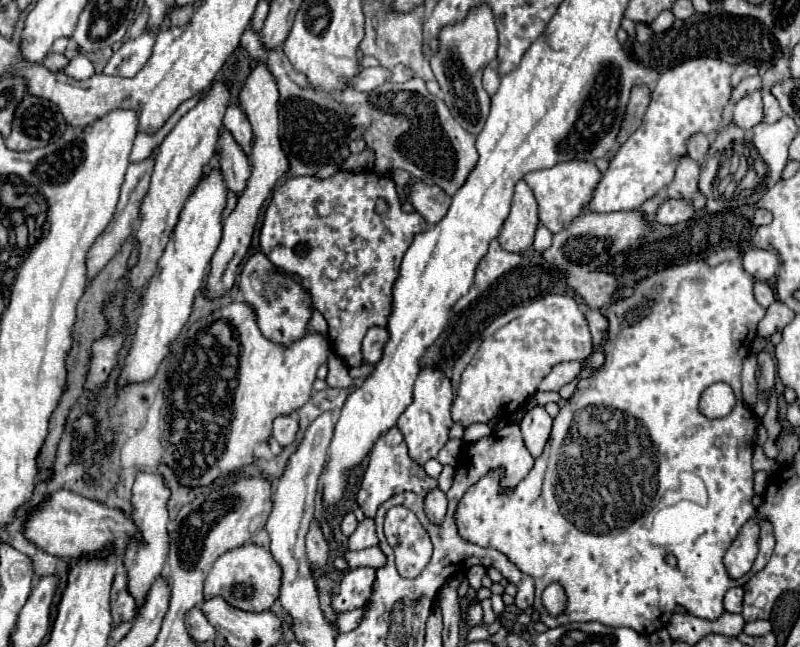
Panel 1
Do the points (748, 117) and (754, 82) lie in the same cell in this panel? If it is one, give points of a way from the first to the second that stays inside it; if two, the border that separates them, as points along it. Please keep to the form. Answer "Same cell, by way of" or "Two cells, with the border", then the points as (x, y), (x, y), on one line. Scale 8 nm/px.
Two cells, with the border (731, 106), (740, 101), (742, 97), (747, 97), (750, 93), (756, 92), (757, 90), (762, 90)

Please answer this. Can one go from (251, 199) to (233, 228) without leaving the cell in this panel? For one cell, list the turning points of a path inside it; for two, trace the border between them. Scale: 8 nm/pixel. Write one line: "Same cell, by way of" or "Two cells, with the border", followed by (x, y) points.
Same cell, by way of (243, 217)

